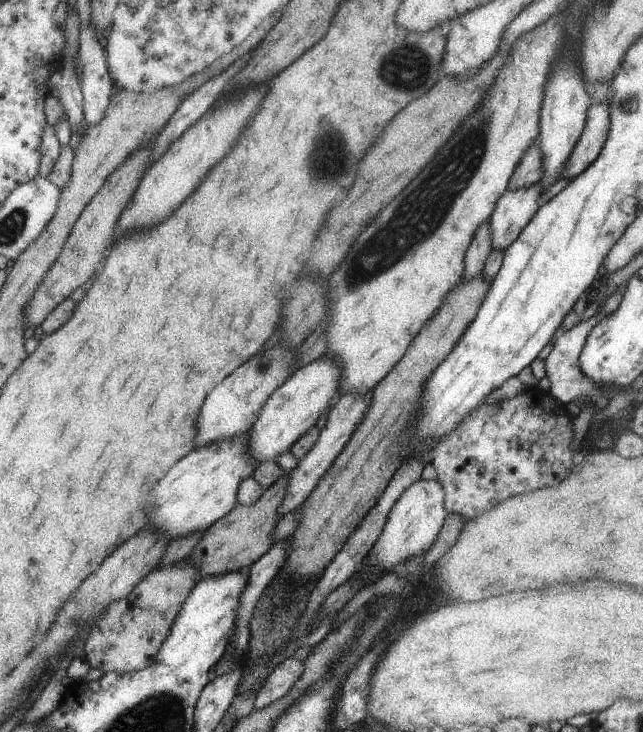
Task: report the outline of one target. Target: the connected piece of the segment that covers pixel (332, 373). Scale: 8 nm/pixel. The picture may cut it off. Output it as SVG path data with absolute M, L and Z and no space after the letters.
M323 355L303 368L295 370L284 384L280 384L272 392L272 396L262 406L256 422L247 431L248 454L252 456L255 465L274 461L276 456L289 451L300 436L317 424L319 416L324 410L328 410L330 400L338 391L340 374L342 374L340 366L330 356Z

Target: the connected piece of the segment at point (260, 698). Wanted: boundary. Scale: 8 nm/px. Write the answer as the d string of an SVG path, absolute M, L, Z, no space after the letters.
M294 657L286 658L284 662L278 664L274 672L270 672L270 678L266 678L264 686L258 690L252 710L264 710L285 696L294 686L294 682L302 677L302 672L304 672L302 661Z

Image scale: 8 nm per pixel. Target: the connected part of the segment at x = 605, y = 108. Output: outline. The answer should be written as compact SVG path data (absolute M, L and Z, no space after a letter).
M606 98L606 102L592 102L586 110L584 131L568 158L561 178L573 179L598 158L610 132L610 101L610 98Z

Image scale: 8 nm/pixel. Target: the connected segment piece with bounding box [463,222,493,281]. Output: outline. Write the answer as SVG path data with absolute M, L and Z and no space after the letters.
M489 222L480 224L480 228L478 228L476 234L474 234L472 244L467 248L463 272L463 278L466 281L476 278L476 276L481 273L493 249L492 238L490 238L490 226L488 226L488 224Z

